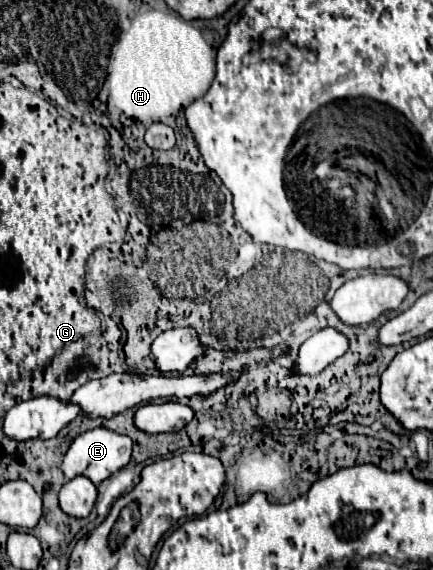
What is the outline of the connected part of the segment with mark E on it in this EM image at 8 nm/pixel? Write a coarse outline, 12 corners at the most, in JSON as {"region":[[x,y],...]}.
{"region":[[99,426],[63,458],[67,478],[99,484],[131,460],[131,438]]}

